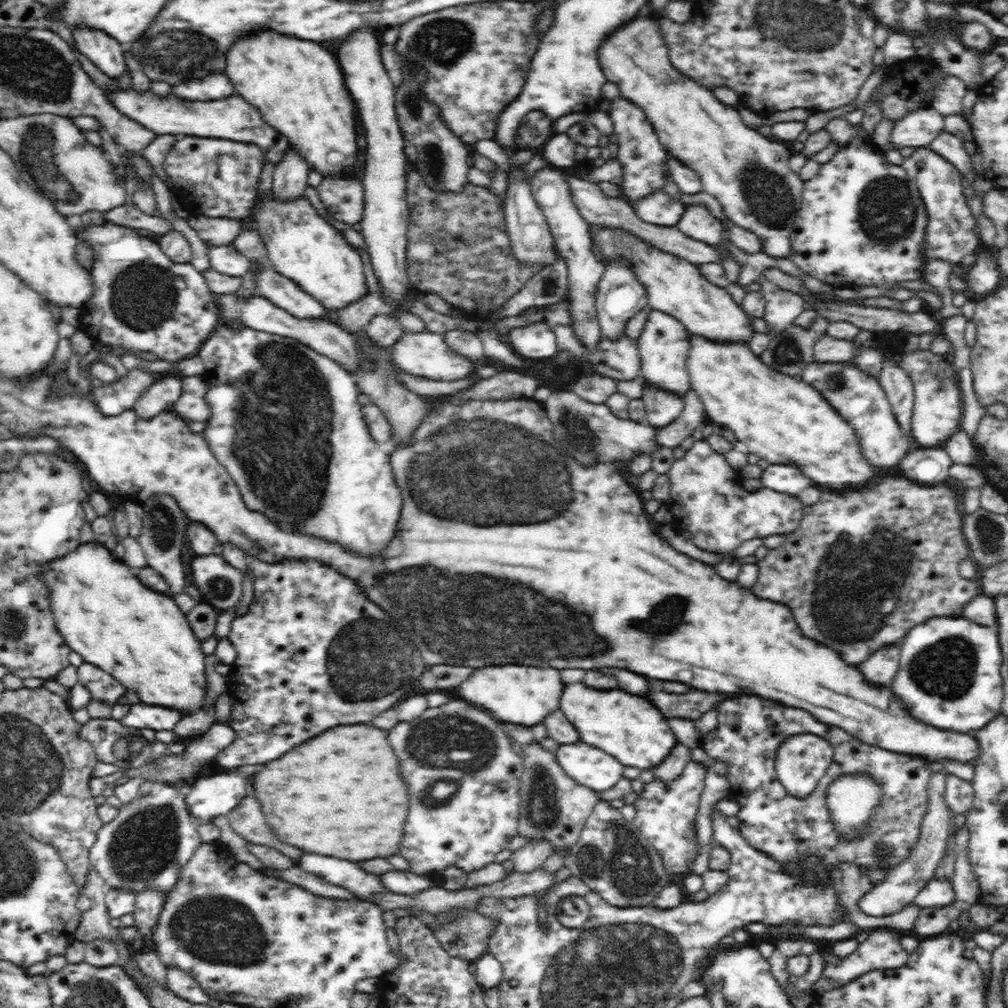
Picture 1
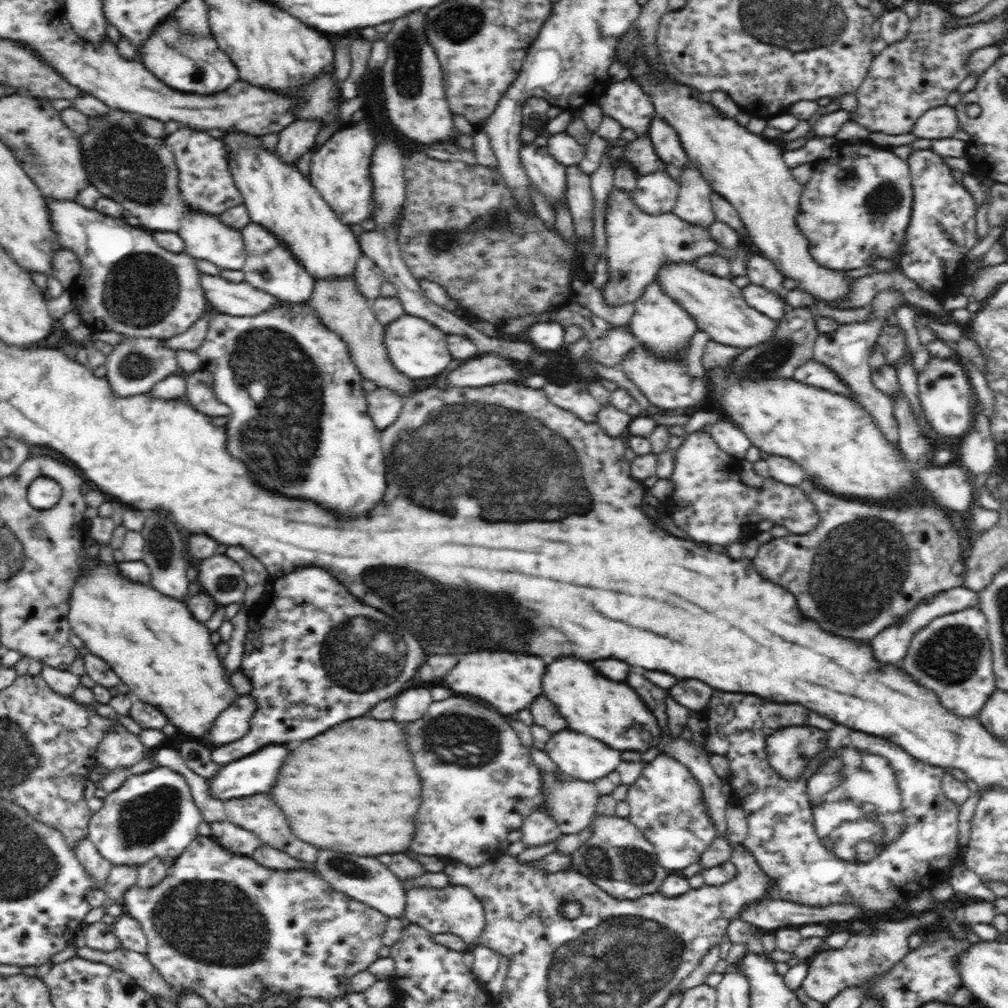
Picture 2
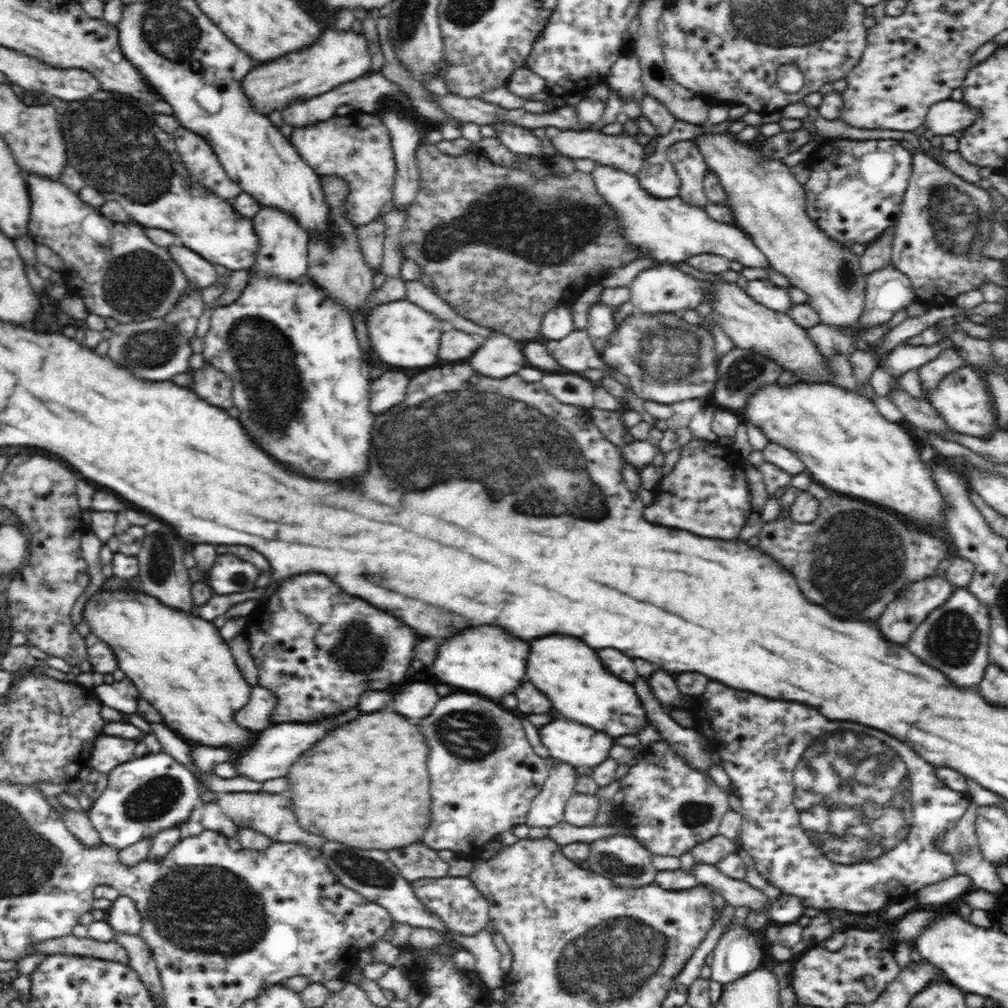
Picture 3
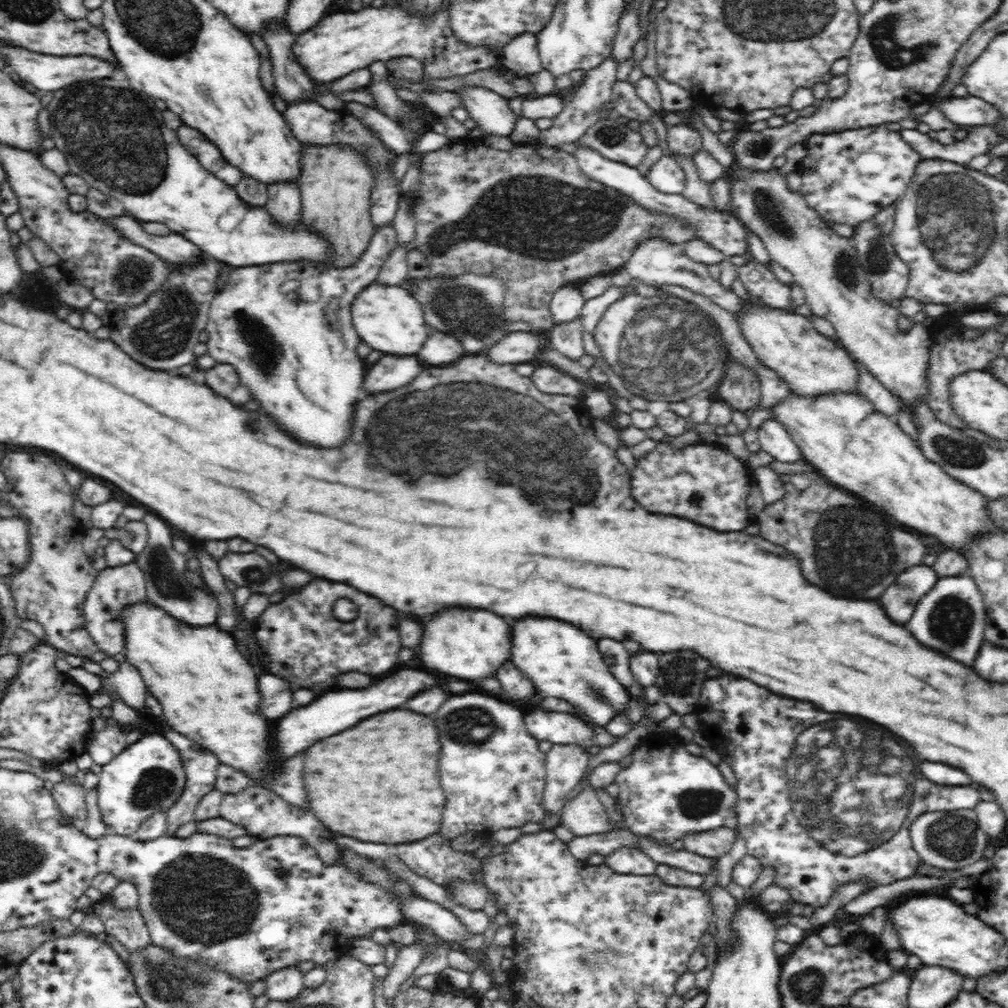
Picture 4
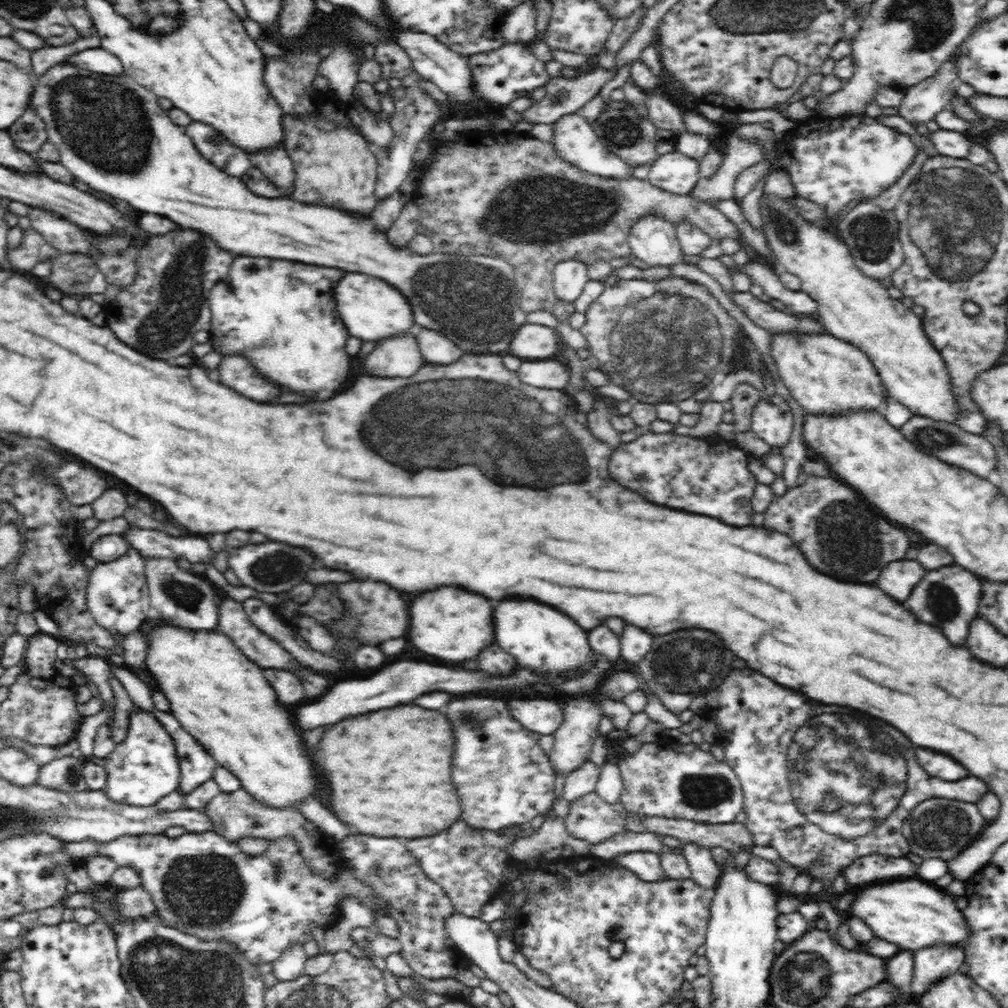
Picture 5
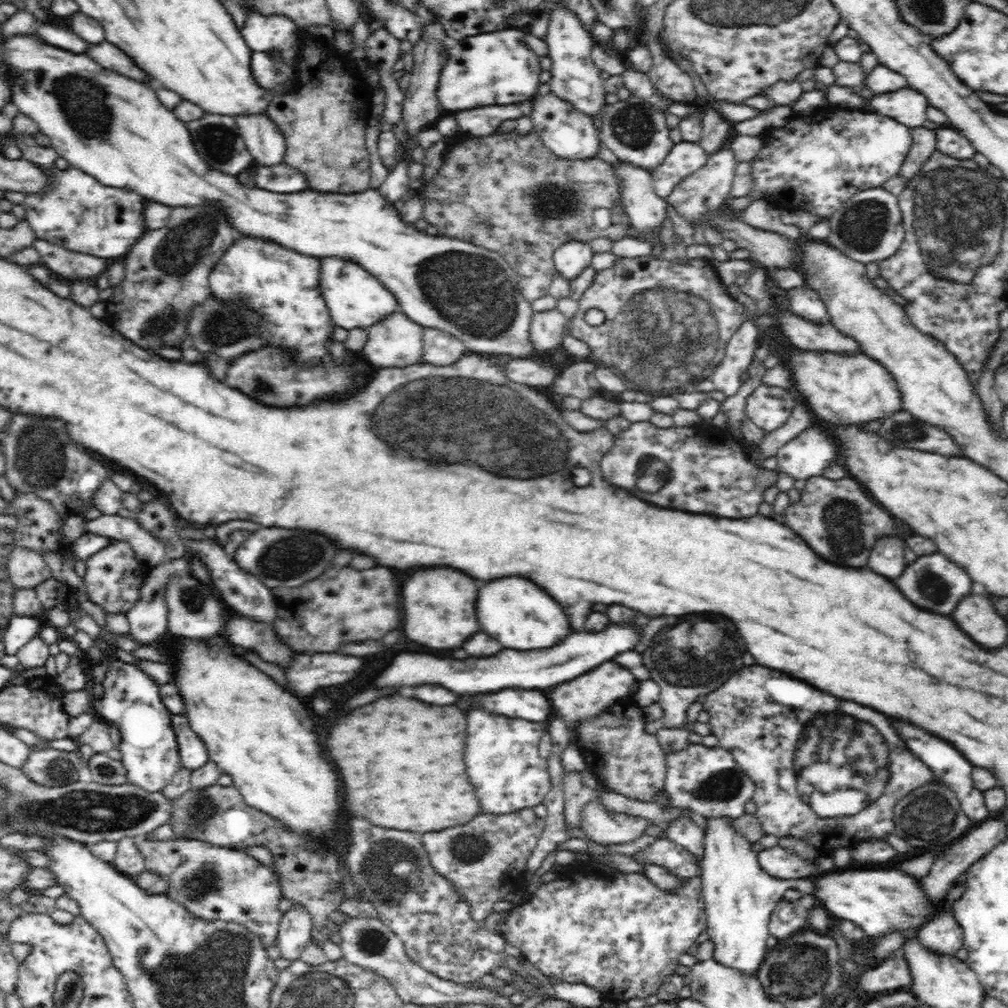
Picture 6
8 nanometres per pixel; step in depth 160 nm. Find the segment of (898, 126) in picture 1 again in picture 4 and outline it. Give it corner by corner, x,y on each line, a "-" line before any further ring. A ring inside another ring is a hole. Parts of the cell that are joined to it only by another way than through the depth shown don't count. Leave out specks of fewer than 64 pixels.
976,96
952,97
934,106
958,126
992,126
999,118
999,110

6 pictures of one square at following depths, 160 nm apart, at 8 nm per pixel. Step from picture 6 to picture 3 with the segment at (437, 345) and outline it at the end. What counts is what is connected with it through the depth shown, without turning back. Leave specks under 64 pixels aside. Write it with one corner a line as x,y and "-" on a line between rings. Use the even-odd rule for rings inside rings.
452,327
444,329
440,342
439,361
469,360
478,348
478,342
470,334

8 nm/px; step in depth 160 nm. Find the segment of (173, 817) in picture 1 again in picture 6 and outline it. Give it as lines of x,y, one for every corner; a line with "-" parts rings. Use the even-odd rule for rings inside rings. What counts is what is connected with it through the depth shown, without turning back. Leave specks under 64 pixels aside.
120,659
107,671
102,684
104,696
94,702
94,708
100,714
99,718
112,722
122,734
121,743
116,748
122,754
120,761
127,770
127,783
139,785
148,792
161,792
182,766
170,712
160,704
158,684
134,664
126,664

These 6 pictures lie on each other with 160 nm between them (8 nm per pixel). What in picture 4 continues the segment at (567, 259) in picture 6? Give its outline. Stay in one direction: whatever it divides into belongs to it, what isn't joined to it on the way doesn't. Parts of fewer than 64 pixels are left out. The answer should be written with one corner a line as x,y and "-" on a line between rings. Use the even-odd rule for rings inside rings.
571,281
560,285
550,297
549,307
552,311
553,324
572,322
574,318
579,318
585,302
580,295
579,283

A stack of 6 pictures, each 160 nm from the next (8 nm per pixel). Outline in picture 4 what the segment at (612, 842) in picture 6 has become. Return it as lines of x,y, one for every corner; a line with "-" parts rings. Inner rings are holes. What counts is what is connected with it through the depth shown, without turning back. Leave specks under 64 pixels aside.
594,790
580,791
567,801
561,812
560,823
578,837
603,835
615,828

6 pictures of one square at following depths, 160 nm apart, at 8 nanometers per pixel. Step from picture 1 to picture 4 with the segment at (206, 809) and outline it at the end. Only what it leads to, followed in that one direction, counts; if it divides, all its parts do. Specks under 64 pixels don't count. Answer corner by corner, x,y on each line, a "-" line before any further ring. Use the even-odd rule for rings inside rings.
398,670
398,674
390,674
390,676
382,678
368,690
333,688
307,705
295,705
288,714
284,715
284,718
280,718
278,726
274,726
276,730
273,730
276,748
280,746
280,750
278,750
280,756
284,756
284,760
288,760
288,758
308,750
312,744
316,744
316,740
322,740
324,736
334,736
336,732
344,732
346,728
358,724
360,720
364,720
368,716
402,706
412,696
416,696
418,692
422,692
430,686
436,686
436,676
418,672
418,670

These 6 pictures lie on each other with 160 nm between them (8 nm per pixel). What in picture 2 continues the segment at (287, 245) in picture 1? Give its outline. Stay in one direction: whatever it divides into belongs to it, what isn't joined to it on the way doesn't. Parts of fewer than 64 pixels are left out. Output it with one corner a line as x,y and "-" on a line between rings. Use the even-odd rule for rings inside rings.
226,134
224,147
226,147
227,166
229,174
232,174
233,182
243,196
243,202
247,208
247,213
256,224
263,225
264,228
276,233
282,241
290,245
294,255
298,257
306,269
311,273
311,277
316,281
317,277
343,277
354,273
358,258
360,258
361,248
358,237
354,236
349,226
340,222
336,218
336,213
330,204
323,199
314,184
310,184
296,168
282,159
282,155
270,154
262,150
260,146
254,148
250,142
254,138
248,138
244,134

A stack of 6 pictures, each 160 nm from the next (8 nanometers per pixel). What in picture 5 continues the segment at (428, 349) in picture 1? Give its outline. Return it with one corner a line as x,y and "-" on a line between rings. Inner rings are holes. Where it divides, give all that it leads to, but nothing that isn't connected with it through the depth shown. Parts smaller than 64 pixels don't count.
341,272
341,277
332,288
333,302
340,315
341,322
348,329
348,334
356,336
366,342
377,342
384,337
390,337
401,331
413,331
416,324
413,322
412,307
408,299
385,280
368,276
359,272

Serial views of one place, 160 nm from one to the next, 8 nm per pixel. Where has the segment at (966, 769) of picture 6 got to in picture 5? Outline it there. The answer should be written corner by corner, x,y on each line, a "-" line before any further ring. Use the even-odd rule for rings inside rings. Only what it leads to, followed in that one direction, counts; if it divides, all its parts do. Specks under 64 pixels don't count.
916,748
916,756
920,766
930,774
930,776
940,776
940,780
962,780
964,776
968,776
968,770
964,766
960,766
958,762
954,762
950,756
946,754
936,754
936,752
928,752
926,748

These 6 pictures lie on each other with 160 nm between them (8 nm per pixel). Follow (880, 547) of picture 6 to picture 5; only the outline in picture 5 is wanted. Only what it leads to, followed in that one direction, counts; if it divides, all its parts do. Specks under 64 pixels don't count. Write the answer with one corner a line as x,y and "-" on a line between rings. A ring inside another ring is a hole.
900,560
890,562
880,578
878,584
888,592
888,596
896,596
896,600
908,600
908,592
912,592
912,584
920,580
920,572
924,572
922,566
918,566
916,560

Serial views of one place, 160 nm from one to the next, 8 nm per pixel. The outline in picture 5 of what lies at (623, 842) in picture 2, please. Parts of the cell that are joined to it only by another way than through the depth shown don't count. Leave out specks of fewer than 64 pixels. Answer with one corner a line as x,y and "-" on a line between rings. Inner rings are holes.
625,853
616,857
615,861
618,866
620,865
620,868
634,872
645,881
661,881
666,876
662,869
661,858
656,853

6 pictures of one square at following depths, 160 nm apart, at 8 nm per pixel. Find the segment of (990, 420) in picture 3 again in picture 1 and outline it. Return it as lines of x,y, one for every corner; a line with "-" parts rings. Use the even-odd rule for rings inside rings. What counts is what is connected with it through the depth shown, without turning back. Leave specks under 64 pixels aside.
917,350
903,353
901,367
913,383
915,414
912,416
911,435
915,437
917,446
934,447
961,428
964,408
954,365
949,355
934,355
930,350

